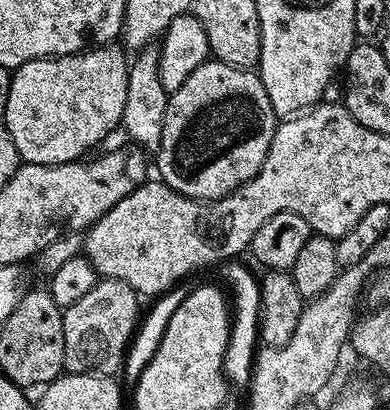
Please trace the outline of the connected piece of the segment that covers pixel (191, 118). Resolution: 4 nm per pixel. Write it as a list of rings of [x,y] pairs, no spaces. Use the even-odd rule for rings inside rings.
[[[207,59],[175,93],[169,94],[166,102],[166,114],[162,124],[158,157],[157,176],[168,187],[195,201],[216,201],[240,188],[245,181],[258,174],[268,147],[274,138],[276,118],[274,108],[264,91],[264,83],[257,72],[249,69],[237,69],[235,65],[226,65],[217,59]]]

